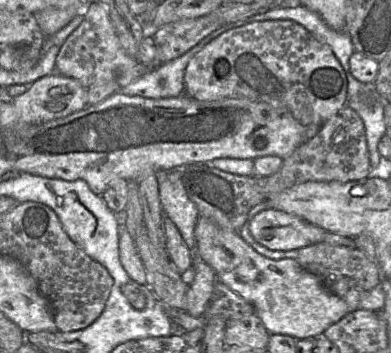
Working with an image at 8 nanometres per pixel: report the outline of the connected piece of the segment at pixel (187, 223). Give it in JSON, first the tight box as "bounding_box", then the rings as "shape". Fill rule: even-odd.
{"bounding_box":[157,167,198,251],"shape":[[[177,167],[157,174],[159,197],[163,213],[177,227],[185,244],[195,251],[194,228],[198,210],[189,198],[183,184],[184,167]]]}

